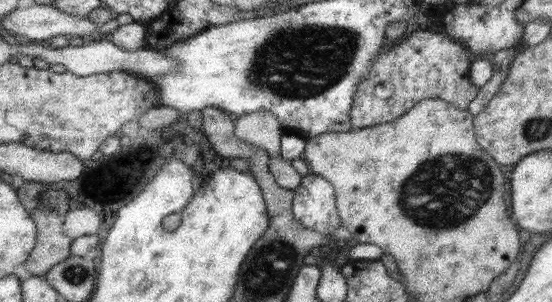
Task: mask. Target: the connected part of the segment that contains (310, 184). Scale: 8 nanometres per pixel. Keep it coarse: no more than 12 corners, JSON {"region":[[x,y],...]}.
{"region":[[307,172],[291,213],[325,236],[341,224],[331,183]]}

